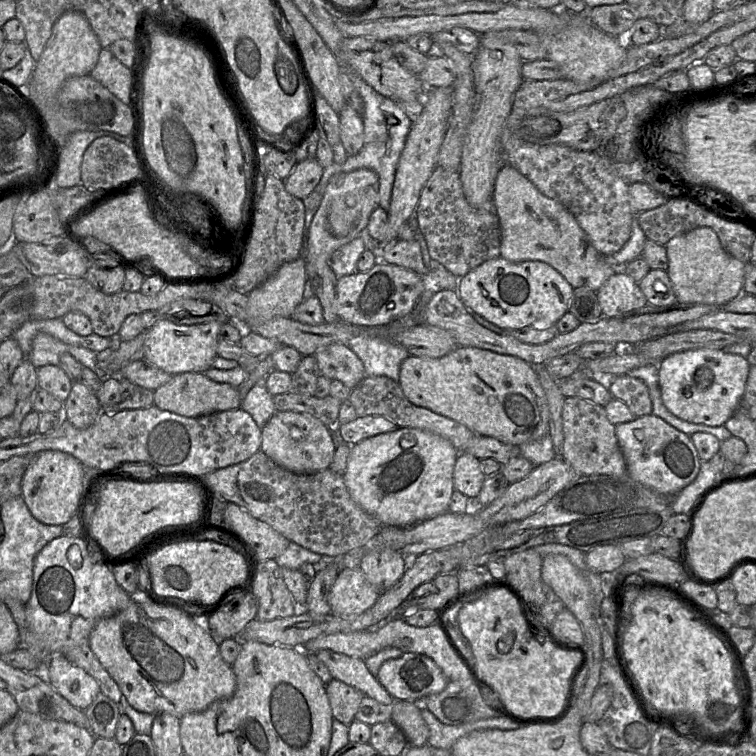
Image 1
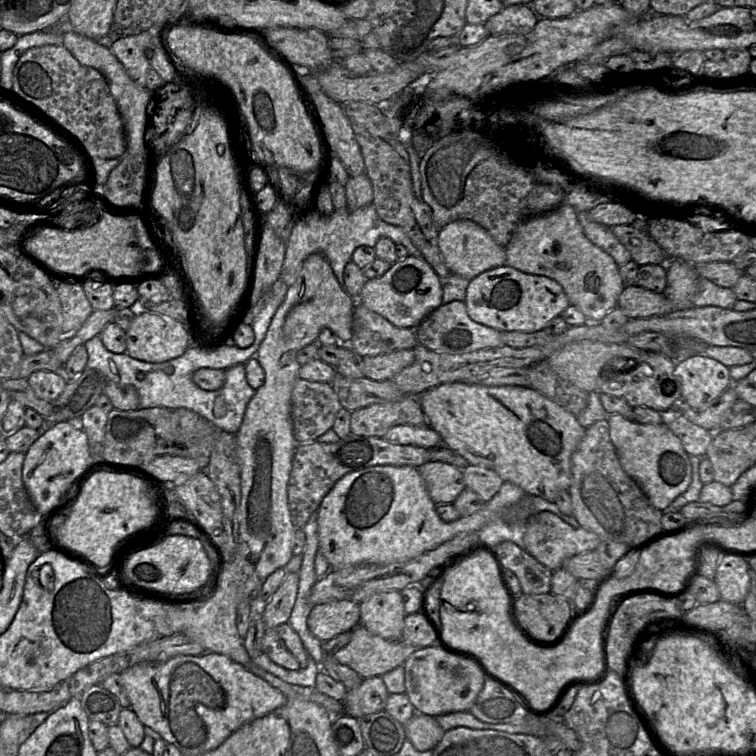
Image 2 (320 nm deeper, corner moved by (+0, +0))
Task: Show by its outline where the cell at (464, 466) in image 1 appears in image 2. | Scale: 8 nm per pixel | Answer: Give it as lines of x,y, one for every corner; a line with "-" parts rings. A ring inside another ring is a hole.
427,462
417,468
435,505
452,504
466,488
462,470
445,462

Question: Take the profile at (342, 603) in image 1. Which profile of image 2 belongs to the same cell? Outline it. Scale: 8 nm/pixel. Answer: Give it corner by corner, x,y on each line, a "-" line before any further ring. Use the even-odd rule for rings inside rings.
350,600
315,605
307,619
309,631
322,642
352,631
360,624
360,606

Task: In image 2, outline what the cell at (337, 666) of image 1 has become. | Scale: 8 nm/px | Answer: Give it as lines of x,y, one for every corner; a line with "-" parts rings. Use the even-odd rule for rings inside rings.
289,623
265,630
262,653
289,670
304,669
309,662
309,654
301,638

